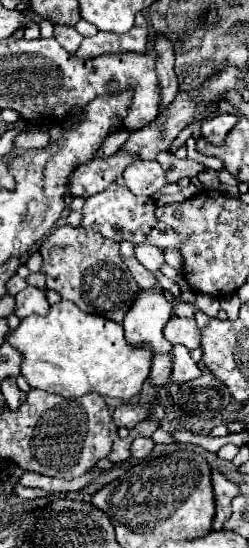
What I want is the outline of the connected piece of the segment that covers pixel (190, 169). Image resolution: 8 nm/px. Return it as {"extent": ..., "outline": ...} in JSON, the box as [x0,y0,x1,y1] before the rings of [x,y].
{"extent":[156,152,204,182],"outline":[[[160,152],[160,154],[156,156],[156,160],[162,164],[168,182],[178,182],[180,178],[196,176],[198,172],[204,170],[202,164],[198,164],[198,162],[190,160],[190,158],[180,160],[180,158],[176,158],[172,152]]]}

